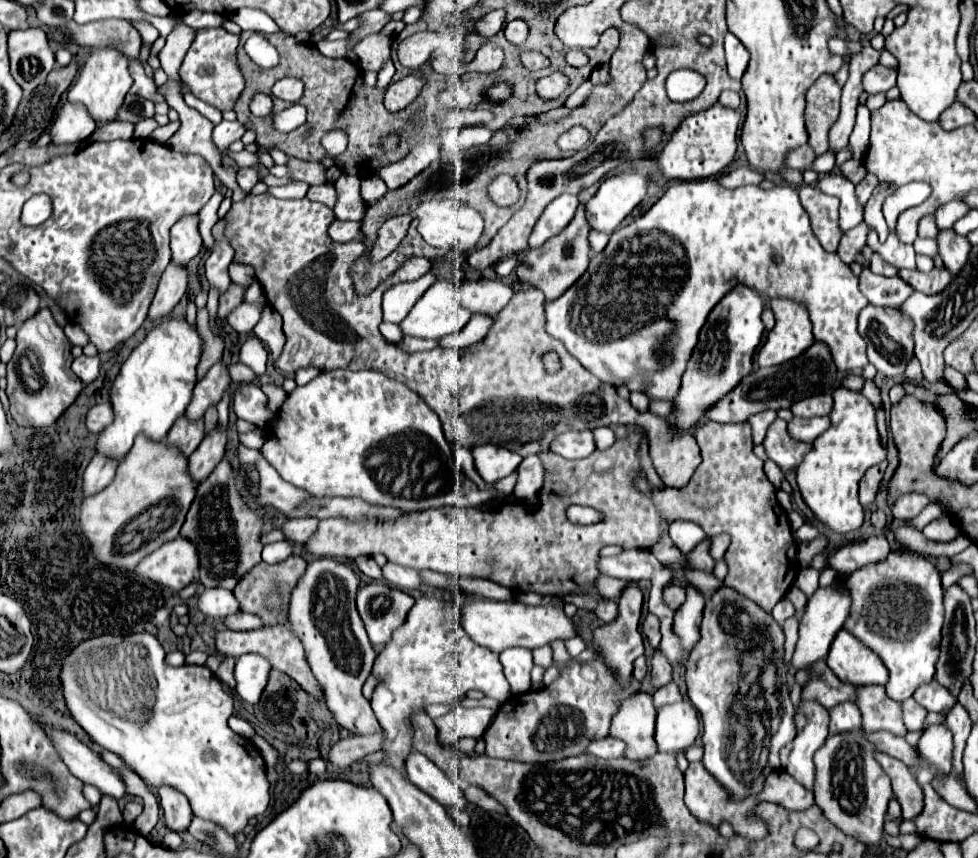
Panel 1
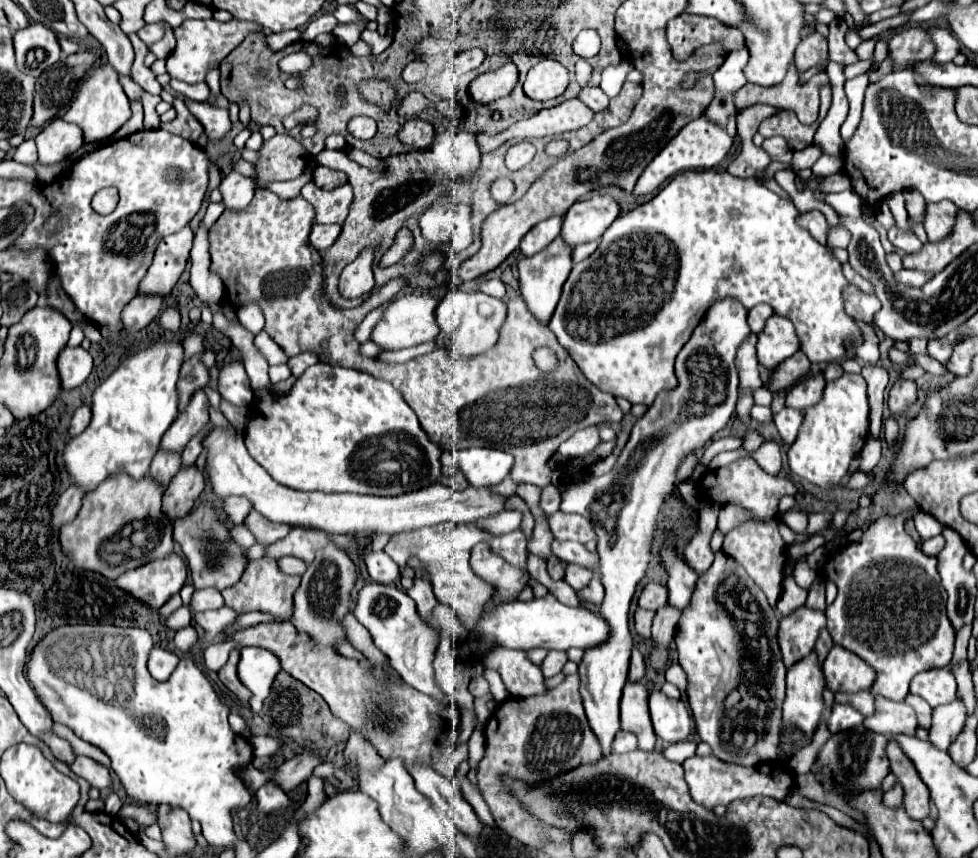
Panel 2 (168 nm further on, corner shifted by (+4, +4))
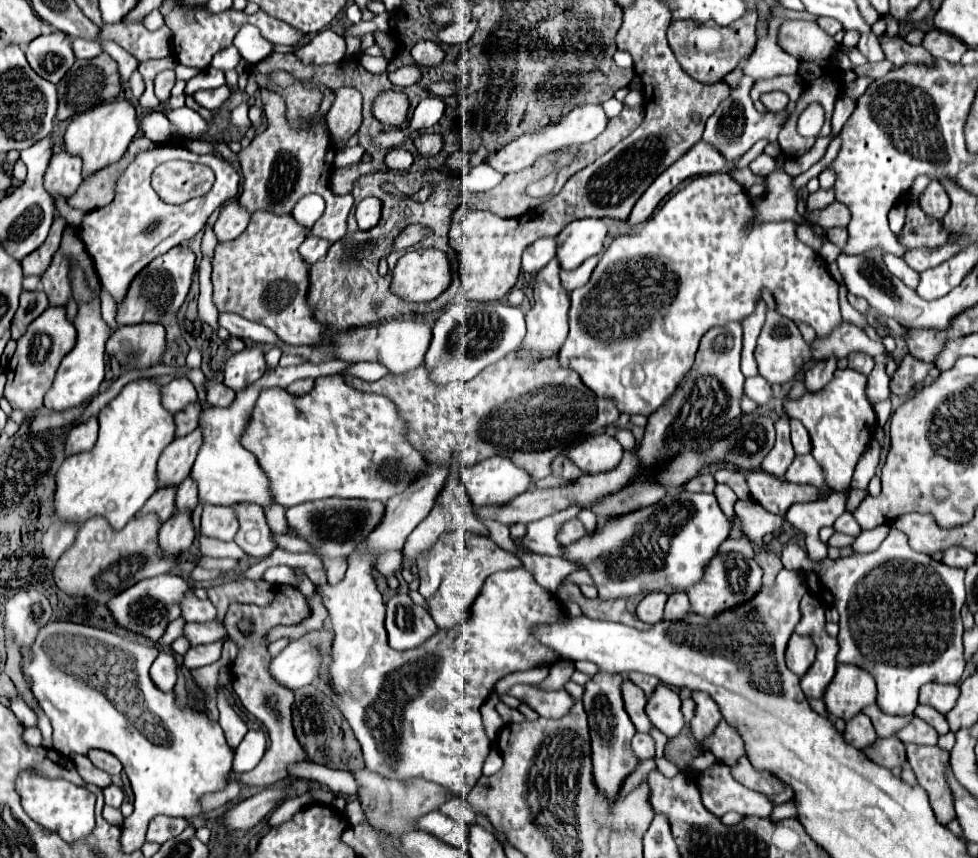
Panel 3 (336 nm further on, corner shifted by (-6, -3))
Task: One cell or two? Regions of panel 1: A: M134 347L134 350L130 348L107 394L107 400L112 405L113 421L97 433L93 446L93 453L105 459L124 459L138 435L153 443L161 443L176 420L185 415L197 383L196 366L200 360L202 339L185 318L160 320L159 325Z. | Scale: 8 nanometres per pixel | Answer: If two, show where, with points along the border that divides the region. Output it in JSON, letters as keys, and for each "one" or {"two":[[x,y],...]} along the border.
{"A":"one"}

